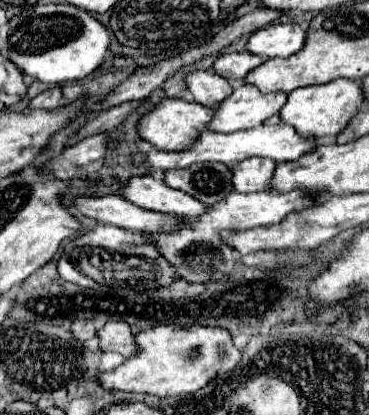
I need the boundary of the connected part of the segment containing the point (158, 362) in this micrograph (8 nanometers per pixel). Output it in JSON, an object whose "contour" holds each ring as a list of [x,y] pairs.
{"contour":[[[155,325],[143,333],[137,333],[135,343],[139,351],[131,359],[117,369],[97,375],[97,381],[105,391],[149,393],[157,397],[195,393],[219,373],[231,371],[241,359],[241,351],[231,343],[227,329],[217,327],[193,325],[183,329],[177,325]]]}

